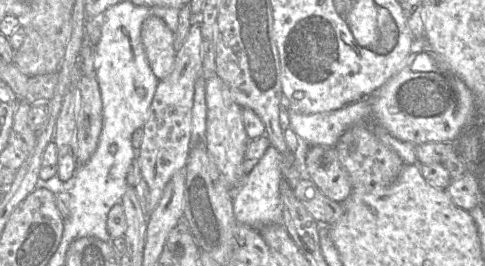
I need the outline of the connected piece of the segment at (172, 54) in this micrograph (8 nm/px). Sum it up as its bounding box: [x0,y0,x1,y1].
[141,16,178,81]

